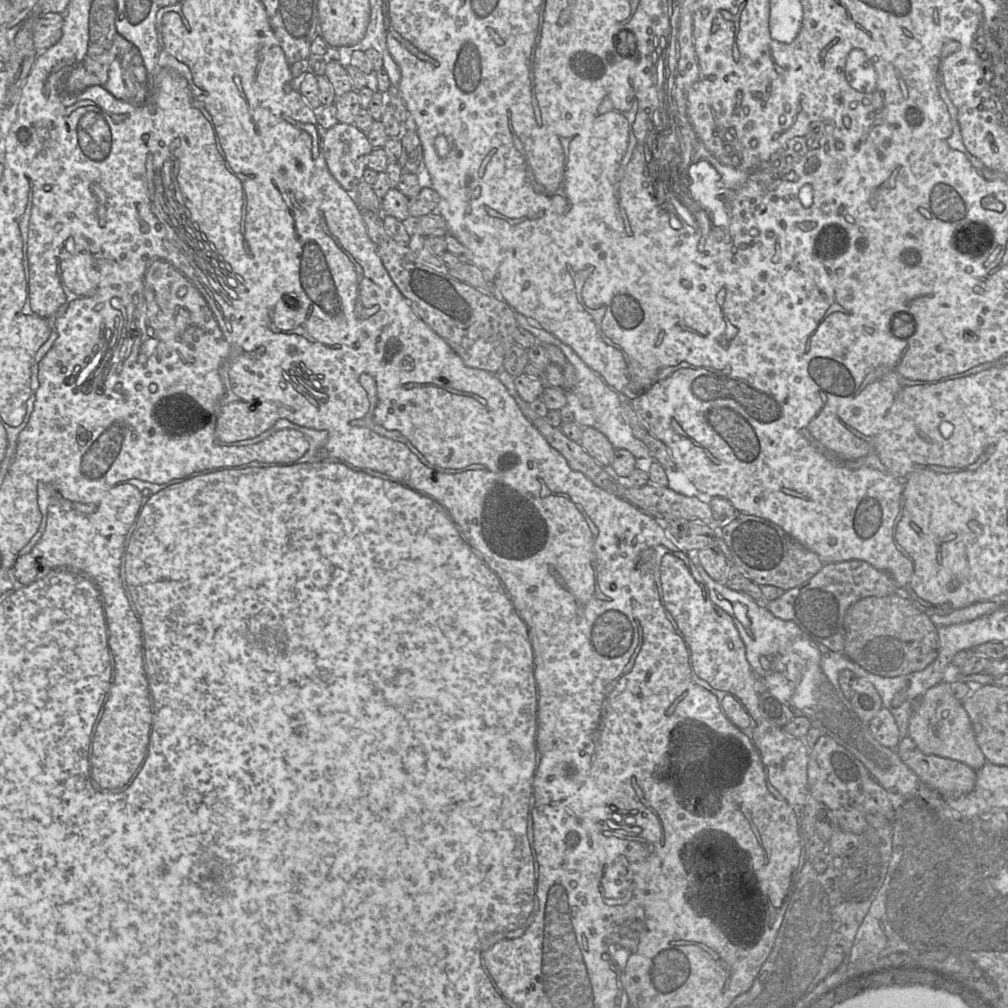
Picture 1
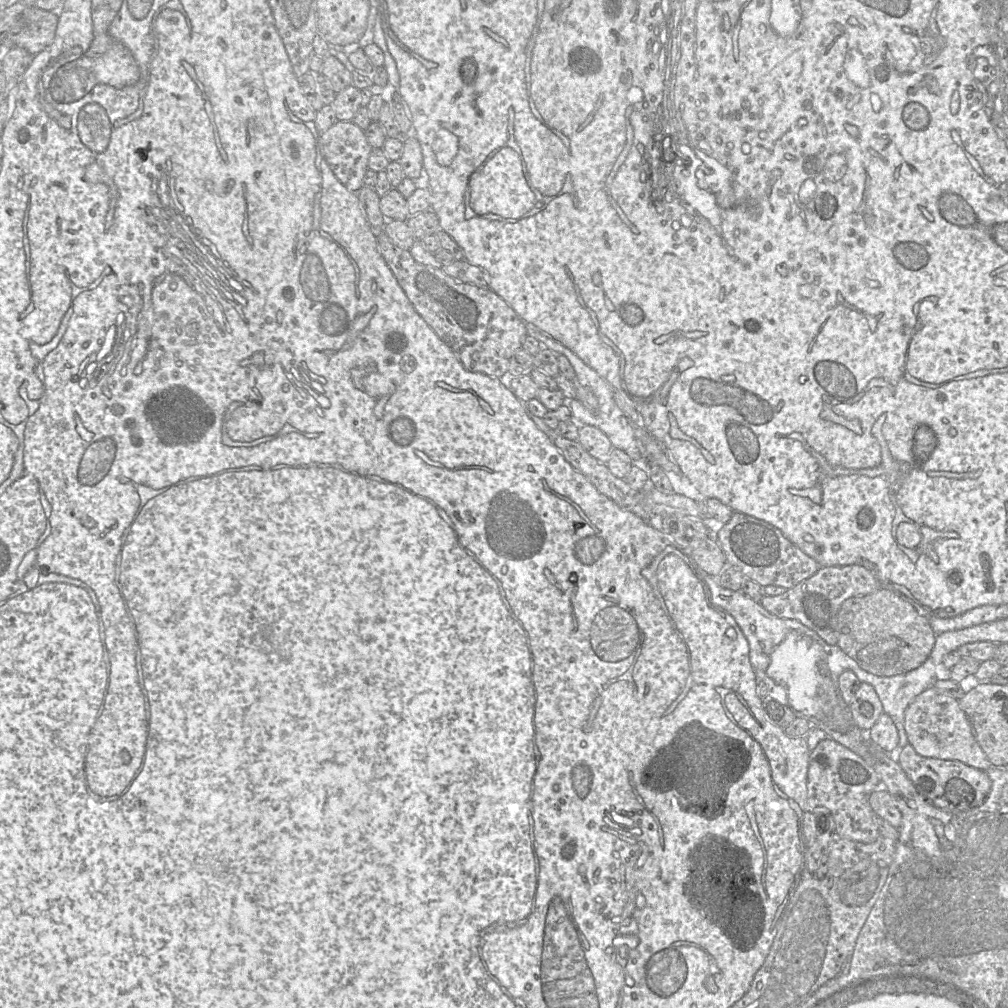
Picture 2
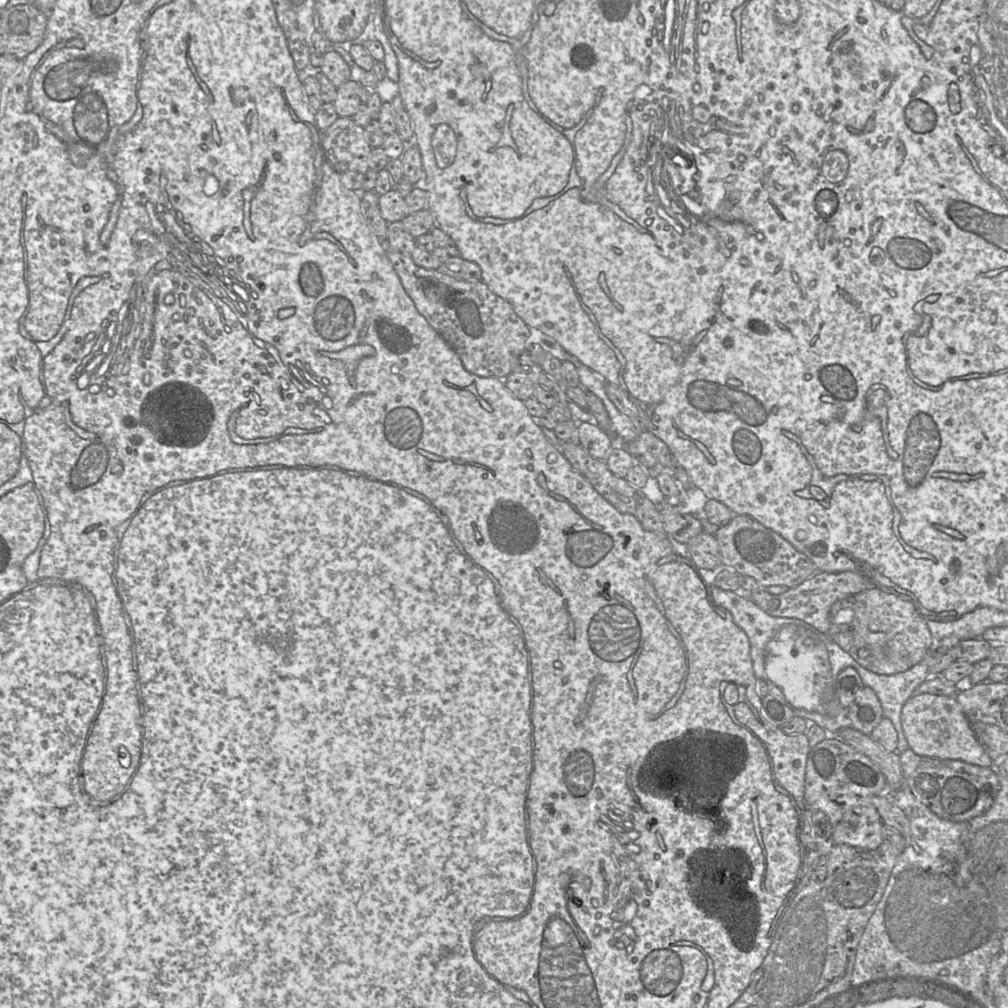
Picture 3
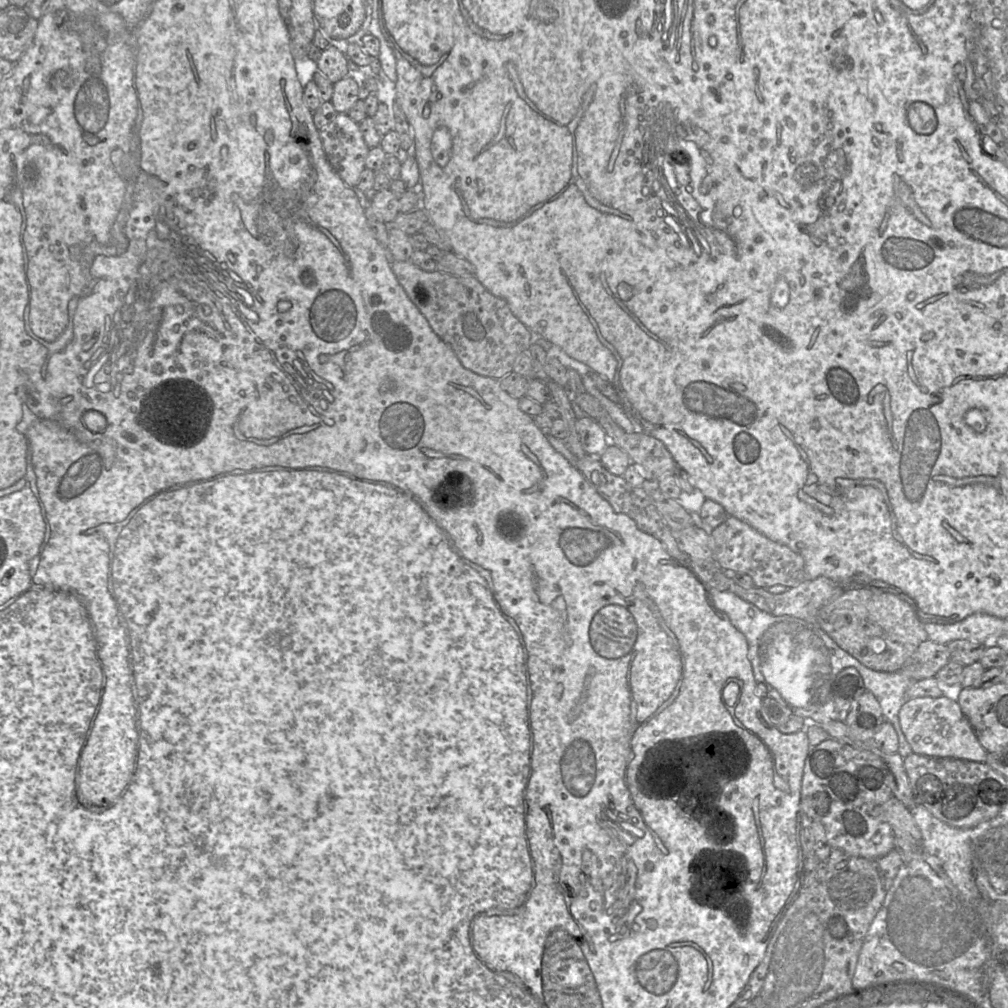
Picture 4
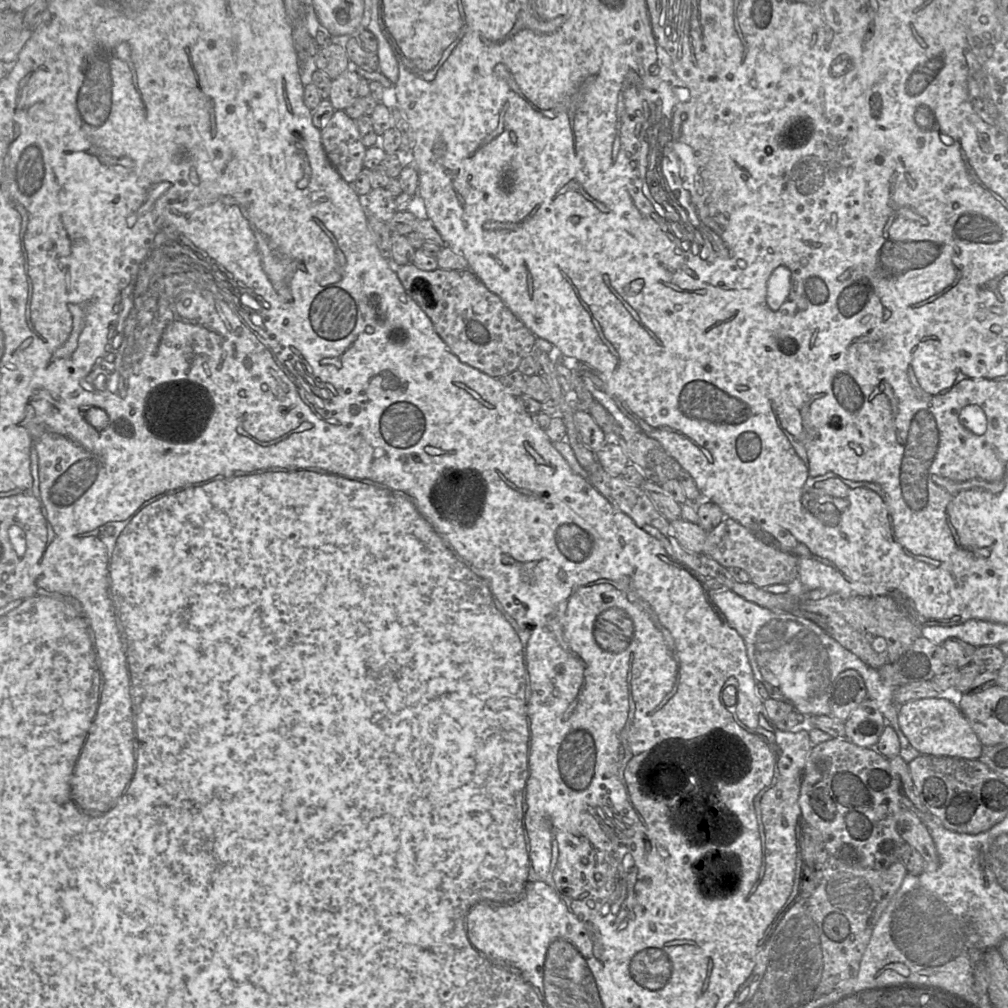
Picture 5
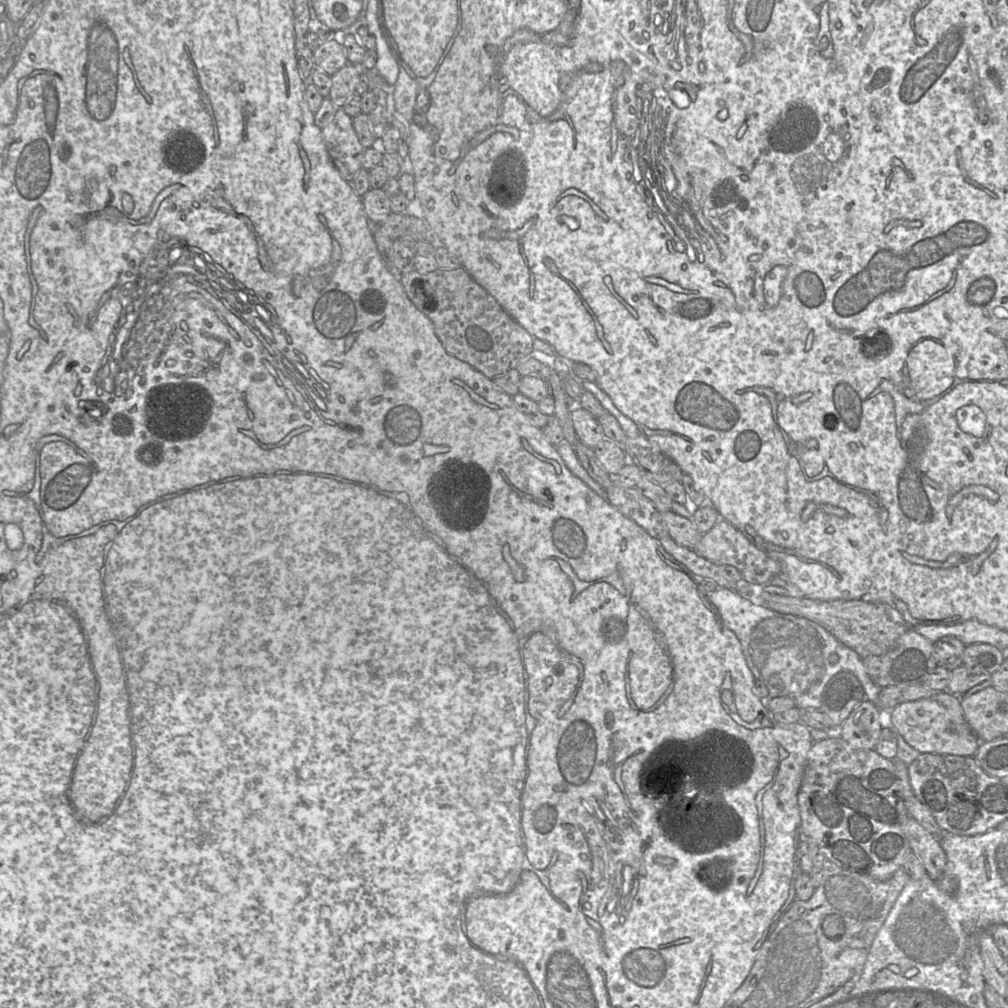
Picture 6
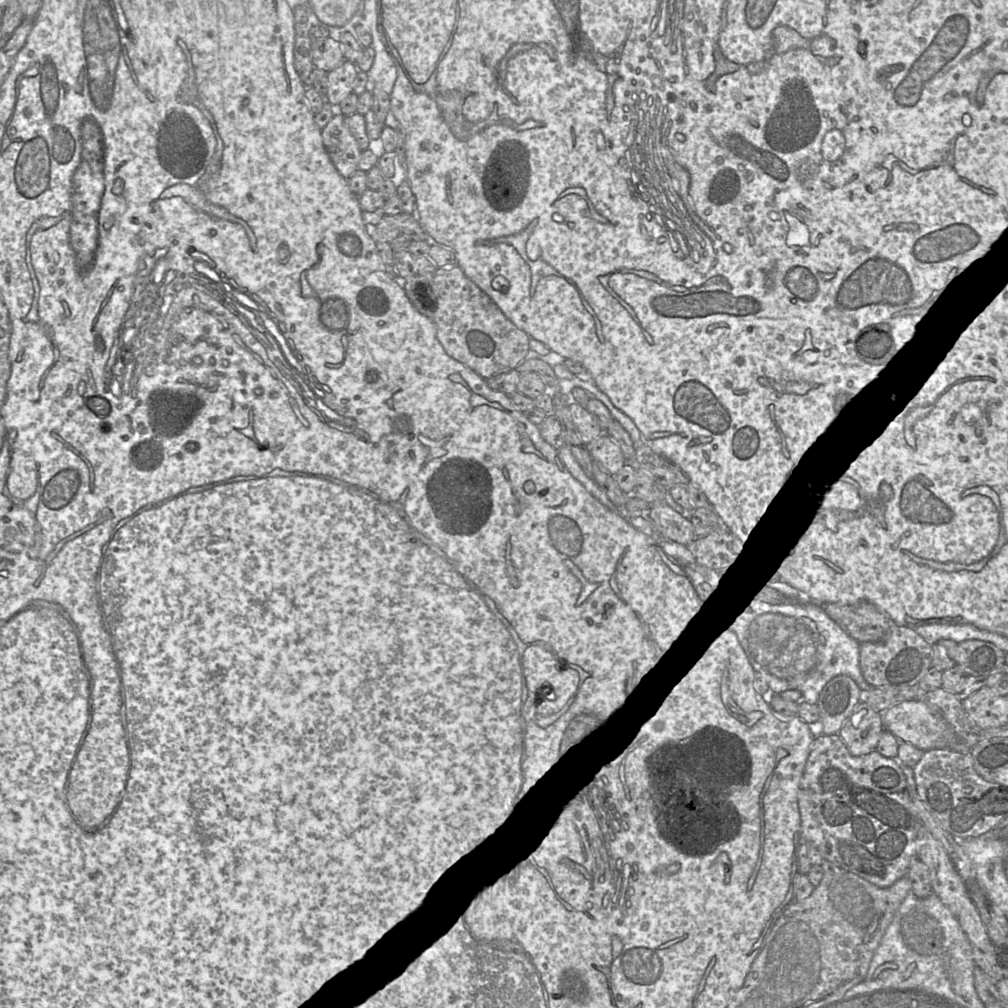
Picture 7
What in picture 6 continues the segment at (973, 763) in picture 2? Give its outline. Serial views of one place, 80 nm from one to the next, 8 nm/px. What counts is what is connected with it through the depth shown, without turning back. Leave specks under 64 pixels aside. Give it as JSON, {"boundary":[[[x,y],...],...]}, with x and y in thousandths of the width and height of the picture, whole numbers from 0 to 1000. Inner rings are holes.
{"boundary":[[[927,691],[897,696],[883,705],[884,723],[893,728],[908,744],[915,747],[966,750],[972,734],[955,710],[943,709]]]}

